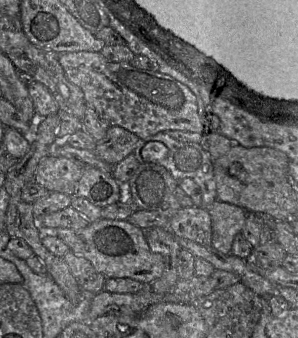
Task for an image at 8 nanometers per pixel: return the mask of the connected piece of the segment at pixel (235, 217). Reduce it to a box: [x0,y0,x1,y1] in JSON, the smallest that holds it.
[208,200,248,254]

